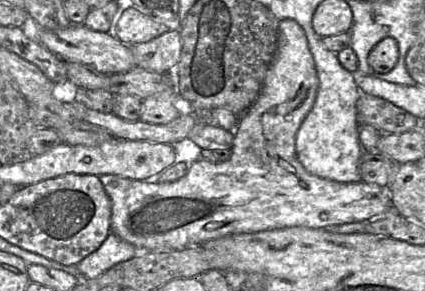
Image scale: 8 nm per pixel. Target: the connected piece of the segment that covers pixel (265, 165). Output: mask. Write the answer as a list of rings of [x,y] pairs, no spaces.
[[[284,19],[279,22],[277,49],[275,57],[266,73],[266,77],[260,93],[254,103],[243,113],[234,130],[232,154],[228,160],[222,163],[211,163],[202,157],[192,163],[188,172],[178,180],[172,182],[158,182],[156,179],[133,180],[121,176],[99,176],[104,179],[104,188],[111,201],[111,232],[132,244],[140,252],[170,252],[180,251],[186,248],[197,247],[201,244],[218,239],[227,235],[257,233],[271,229],[288,227],[307,227],[318,229],[329,226],[340,226],[343,224],[367,222],[382,214],[389,214],[393,211],[389,190],[374,184],[364,182],[340,183],[329,179],[321,178],[308,173],[298,161],[295,151],[295,139],[298,129],[313,107],[318,91],[318,75],[310,52],[306,34],[303,28],[292,19]]]

